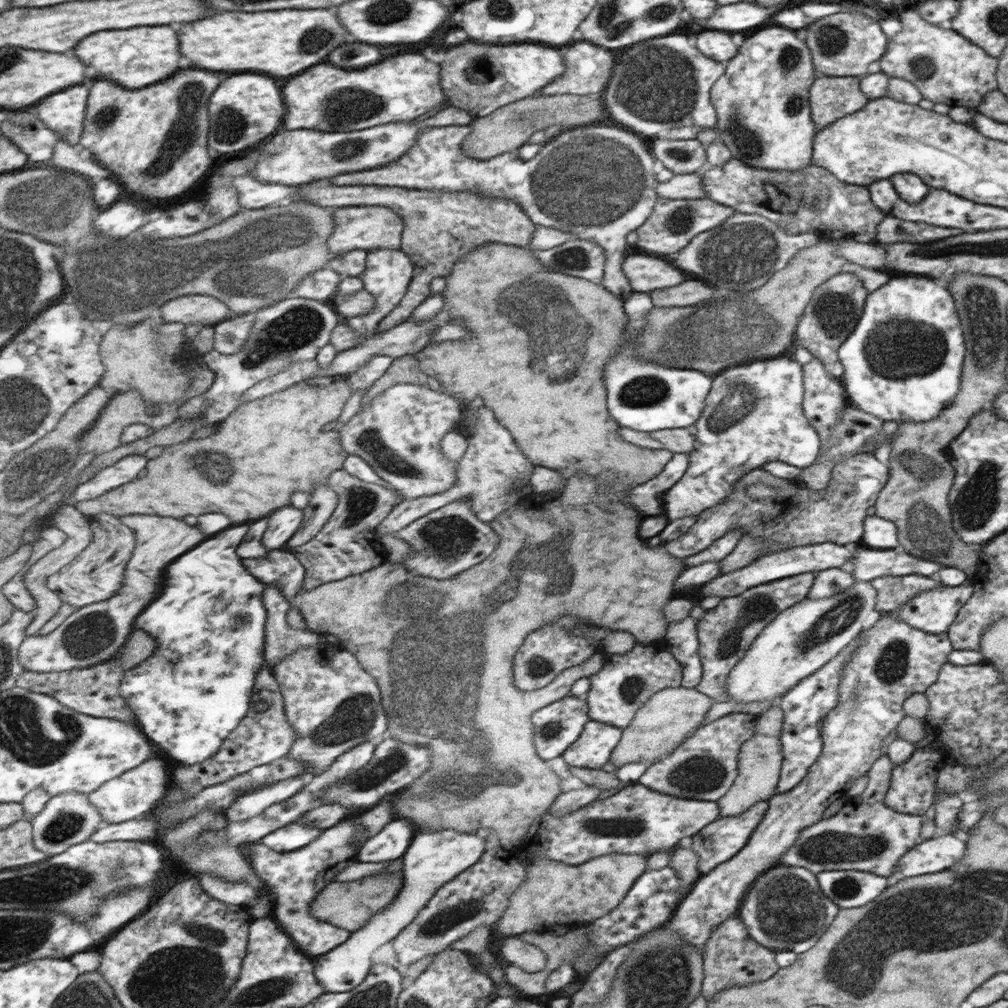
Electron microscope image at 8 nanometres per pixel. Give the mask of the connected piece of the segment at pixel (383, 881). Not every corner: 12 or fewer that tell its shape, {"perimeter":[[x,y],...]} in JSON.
{"perimeter":[[402,875],[336,881],[315,898],[316,918],[350,931],[390,906]]}

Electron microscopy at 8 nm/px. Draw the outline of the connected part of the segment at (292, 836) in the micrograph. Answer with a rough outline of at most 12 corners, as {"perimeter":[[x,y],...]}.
{"perimeter":[[296,822],[262,842],[278,852],[308,846],[323,828]]}

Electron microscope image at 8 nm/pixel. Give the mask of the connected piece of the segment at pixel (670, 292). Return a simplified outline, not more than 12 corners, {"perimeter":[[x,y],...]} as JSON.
{"perimeter":[[698,280],[649,292],[656,307],[694,307],[714,290]]}

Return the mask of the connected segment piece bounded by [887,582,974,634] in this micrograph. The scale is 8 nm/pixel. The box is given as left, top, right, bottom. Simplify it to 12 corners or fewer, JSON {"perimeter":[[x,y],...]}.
{"perimeter":[[940,585],[888,611],[912,628],[942,634],[974,593]]}

